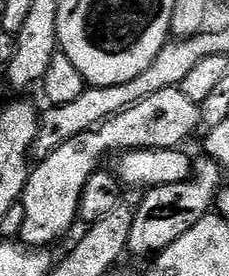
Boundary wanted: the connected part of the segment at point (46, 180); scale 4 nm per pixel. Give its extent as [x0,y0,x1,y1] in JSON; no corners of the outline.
[18,89,200,248]

